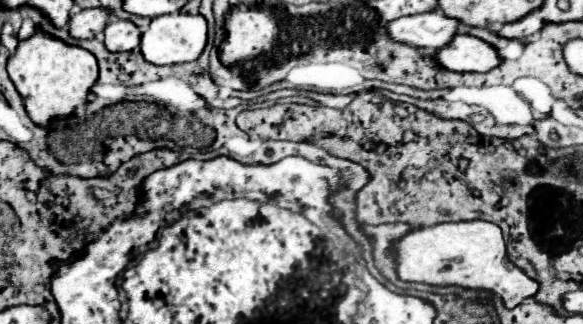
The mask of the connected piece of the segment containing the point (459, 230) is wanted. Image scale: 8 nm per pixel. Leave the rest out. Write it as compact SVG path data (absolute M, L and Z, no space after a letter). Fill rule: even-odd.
M444 222L428 228L414 228L400 240L394 240L390 252L396 258L396 274L402 282L488 290L500 296L506 308L514 308L524 298L538 292L538 284L528 280L528 276L524 276L524 272L506 258L502 230L492 222Z

